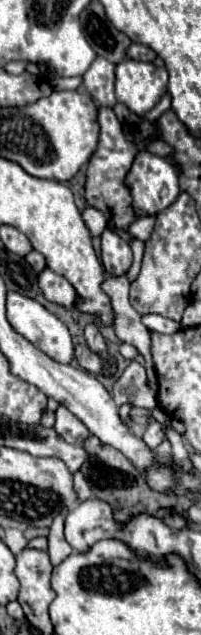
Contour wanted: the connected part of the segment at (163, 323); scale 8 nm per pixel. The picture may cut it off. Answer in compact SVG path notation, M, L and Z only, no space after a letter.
M157 313L141 315L141 321L143 321L143 325L145 325L149 331L155 331L155 333L175 333L175 331L181 329L179 323L169 321L167 317L161 317L161 315L157 315Z

